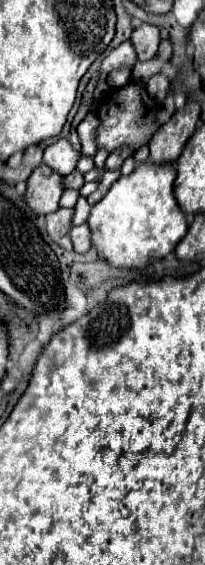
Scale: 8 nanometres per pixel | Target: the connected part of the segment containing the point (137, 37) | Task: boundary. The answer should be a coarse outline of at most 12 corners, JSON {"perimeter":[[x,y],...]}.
{"perimeter":[[154,24],[134,30],[130,42],[138,60],[154,58],[160,46],[160,30]]}

